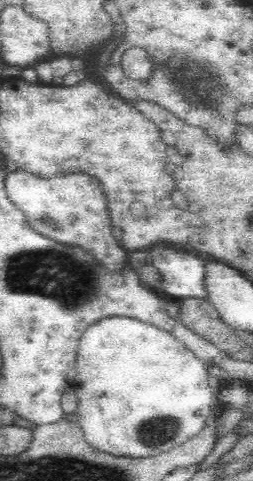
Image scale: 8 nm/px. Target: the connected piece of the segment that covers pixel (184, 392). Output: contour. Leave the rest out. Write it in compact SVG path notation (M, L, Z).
M107 317L87 329L77 349L77 377L73 381L79 403L79 417L85 441L99 453L127 459L143 459L167 453L185 445L207 427L209 407L215 395L209 387L209 369L187 351L187 347L171 333L125 317Z

